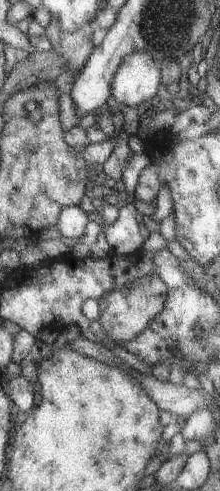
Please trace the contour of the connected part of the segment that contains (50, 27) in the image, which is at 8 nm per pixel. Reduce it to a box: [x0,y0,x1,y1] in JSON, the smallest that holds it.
[45,19,95,74]

